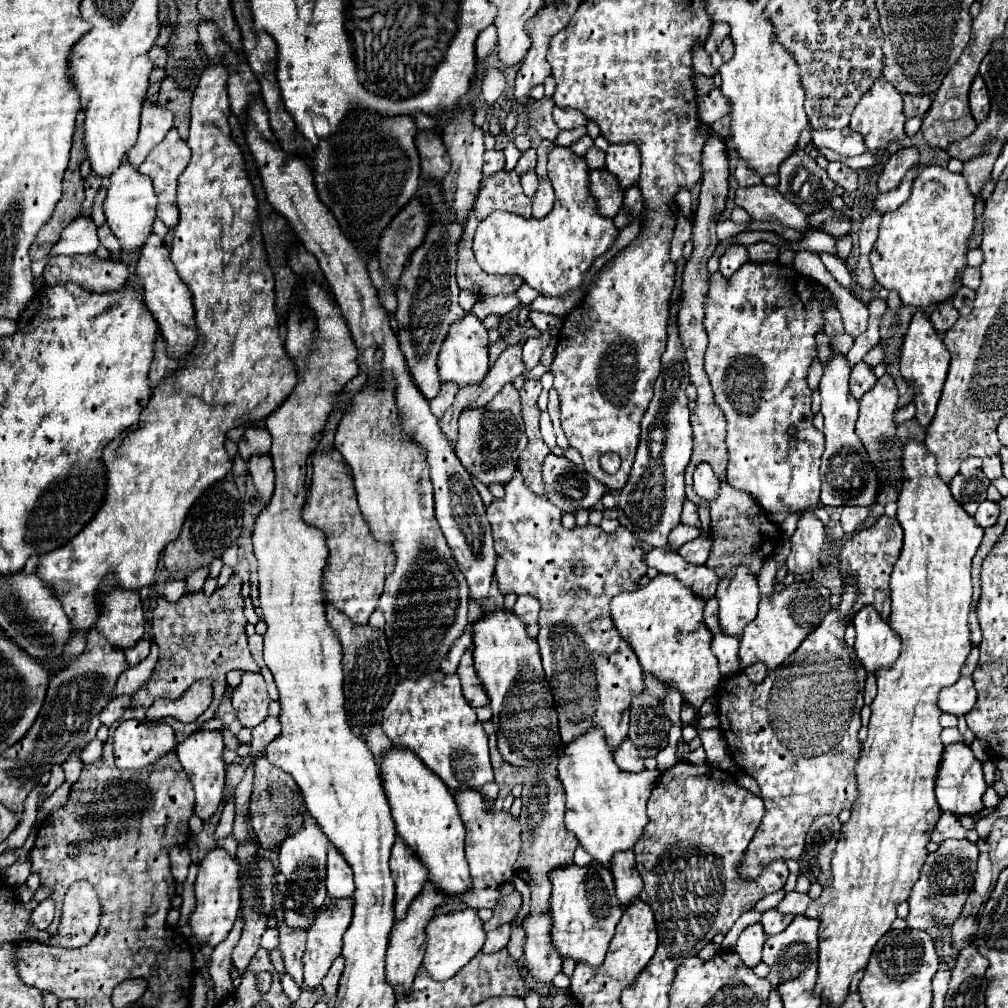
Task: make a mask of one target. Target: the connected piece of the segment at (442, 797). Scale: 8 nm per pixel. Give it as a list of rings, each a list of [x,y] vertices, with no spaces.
[[[388,748],[380,758],[380,776],[382,776],[384,794],[392,810],[396,832],[418,854],[418,858],[426,862],[430,882],[436,888],[444,890],[448,898],[460,898],[470,886],[470,872],[468,872],[468,862],[464,856],[464,824],[460,820],[452,792],[430,768],[426,768],[426,764],[410,748]]]

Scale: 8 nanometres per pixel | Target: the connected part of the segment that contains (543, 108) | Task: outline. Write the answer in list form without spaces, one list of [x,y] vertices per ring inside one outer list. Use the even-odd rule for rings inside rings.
[[[552,76],[544,82],[544,88],[546,88],[546,94],[544,94],[544,100],[538,100],[530,104],[528,108],[528,122],[530,126],[536,130],[536,134],[540,138],[548,138],[548,140],[556,140],[556,134],[558,134],[558,126],[554,124],[552,115],[555,103],[553,101],[553,95],[555,92],[556,82]]]

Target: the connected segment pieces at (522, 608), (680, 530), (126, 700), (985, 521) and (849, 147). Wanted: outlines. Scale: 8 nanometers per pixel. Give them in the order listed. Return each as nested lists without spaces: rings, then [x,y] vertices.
[[[518,596],[514,612],[526,622],[532,624],[538,620],[538,612],[540,612],[540,602],[534,596]]]
[[[678,524],[676,528],[672,528],[672,548],[674,552],[678,552],[678,548],[690,540],[698,538],[698,528],[692,528],[692,526],[686,526],[686,524]]]
[[[118,696],[118,698],[110,700],[110,704],[100,712],[102,724],[114,724],[116,720],[120,720],[120,716],[124,714],[124,710],[128,706],[130,706],[130,696]]]
[[[986,500],[986,502],[982,502],[982,504],[978,506],[978,512],[976,512],[974,520],[976,520],[976,524],[978,524],[980,528],[990,528],[990,526],[996,524],[998,514],[1000,514],[1000,506],[994,504],[994,502],[990,502],[990,500]]]
[[[850,126],[844,130],[812,130],[814,146],[830,148],[842,156],[860,156],[866,152],[864,138]]]

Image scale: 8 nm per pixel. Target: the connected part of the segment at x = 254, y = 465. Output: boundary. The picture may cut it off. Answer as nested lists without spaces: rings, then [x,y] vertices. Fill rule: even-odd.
[[[254,454],[248,460],[248,470],[250,470],[254,486],[258,488],[262,500],[268,502],[274,492],[274,468],[272,468],[270,454]]]

